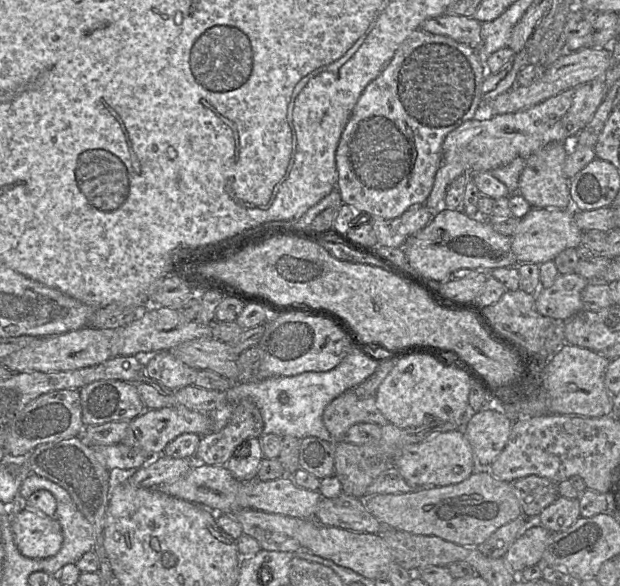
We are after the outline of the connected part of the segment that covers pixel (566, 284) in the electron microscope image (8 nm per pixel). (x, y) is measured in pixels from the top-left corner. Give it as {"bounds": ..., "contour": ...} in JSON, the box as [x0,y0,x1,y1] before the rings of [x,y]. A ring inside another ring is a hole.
{"bounds":[535,273,589,321],"contour":[[[570,273],[570,274],[560,274],[558,275],[557,279],[555,280],[554,284],[549,287],[549,288],[541,288],[541,282],[540,282],[540,288],[539,290],[537,291],[537,293],[535,294],[535,304],[536,304],[536,309],[537,311],[543,315],[543,316],[547,316],[547,317],[550,317],[550,318],[553,318],[553,319],[561,319],[561,320],[564,320],[564,321],[567,321],[569,320],[573,315],[575,315],[577,312],[583,310],[583,302],[582,302],[582,299],[581,299],[581,292],[582,290],[587,286],[587,284],[589,283],[589,279],[585,278],[585,277],[582,277],[580,276],[579,274],[577,273]]]}

